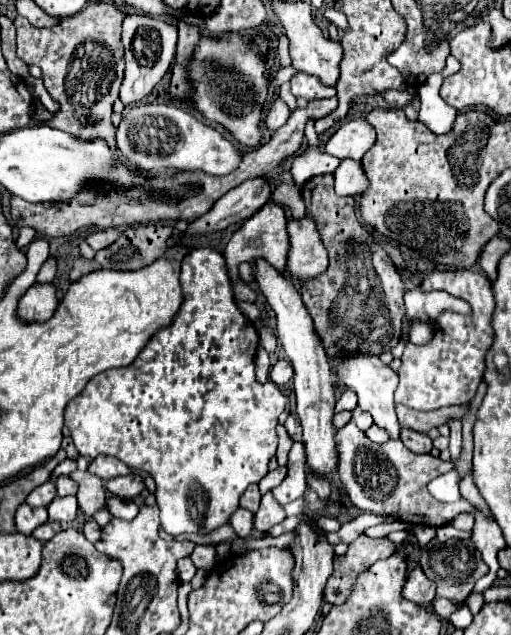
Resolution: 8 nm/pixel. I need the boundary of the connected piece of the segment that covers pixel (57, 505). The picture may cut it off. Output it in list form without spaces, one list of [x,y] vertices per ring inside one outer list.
[[[72,495],[70,497],[56,497],[48,505],[48,517],[58,523],[74,521],[76,513],[78,513],[78,503],[76,503],[76,497],[72,497]]]

